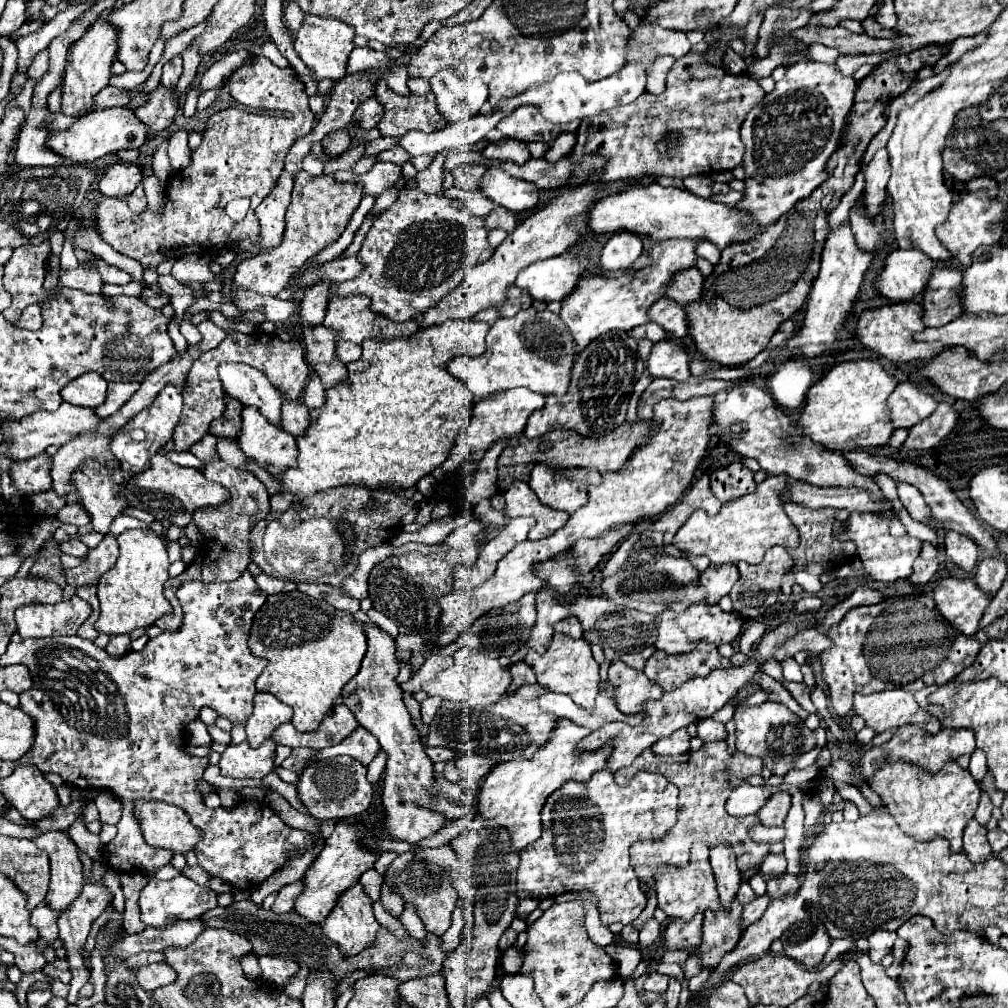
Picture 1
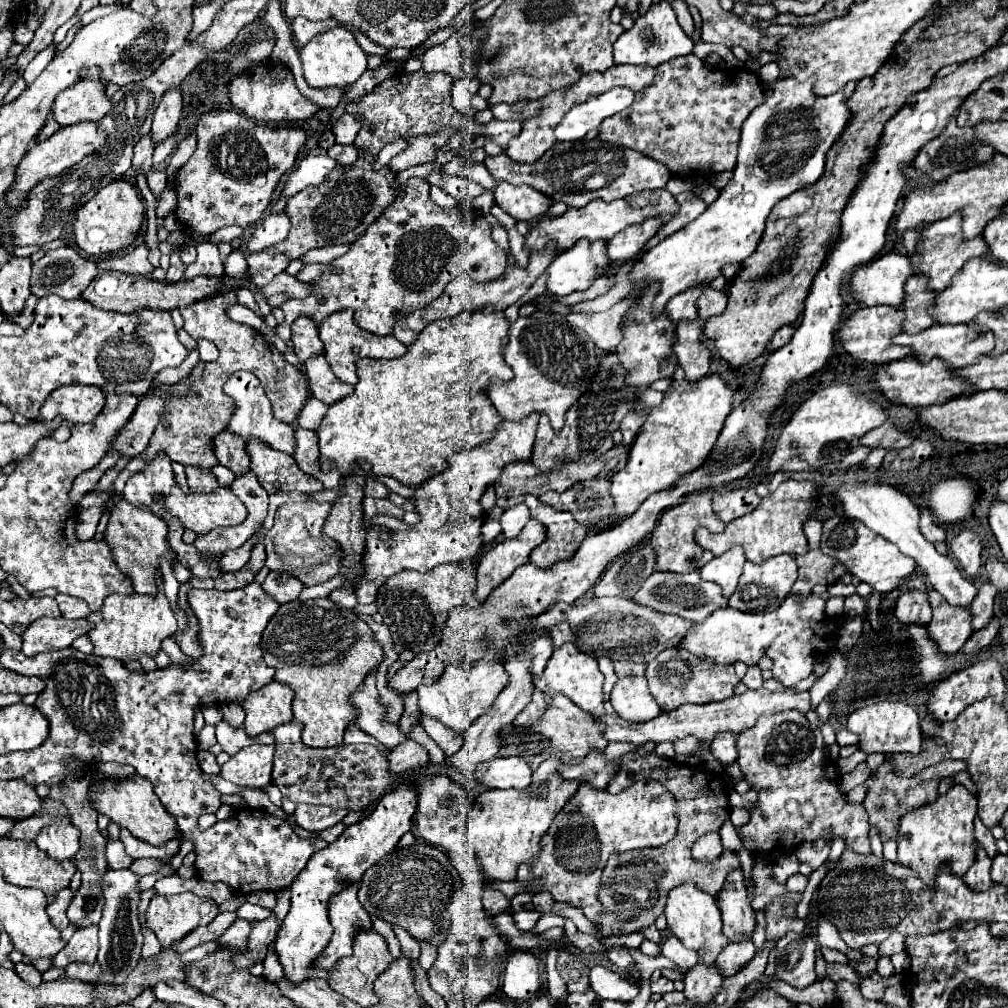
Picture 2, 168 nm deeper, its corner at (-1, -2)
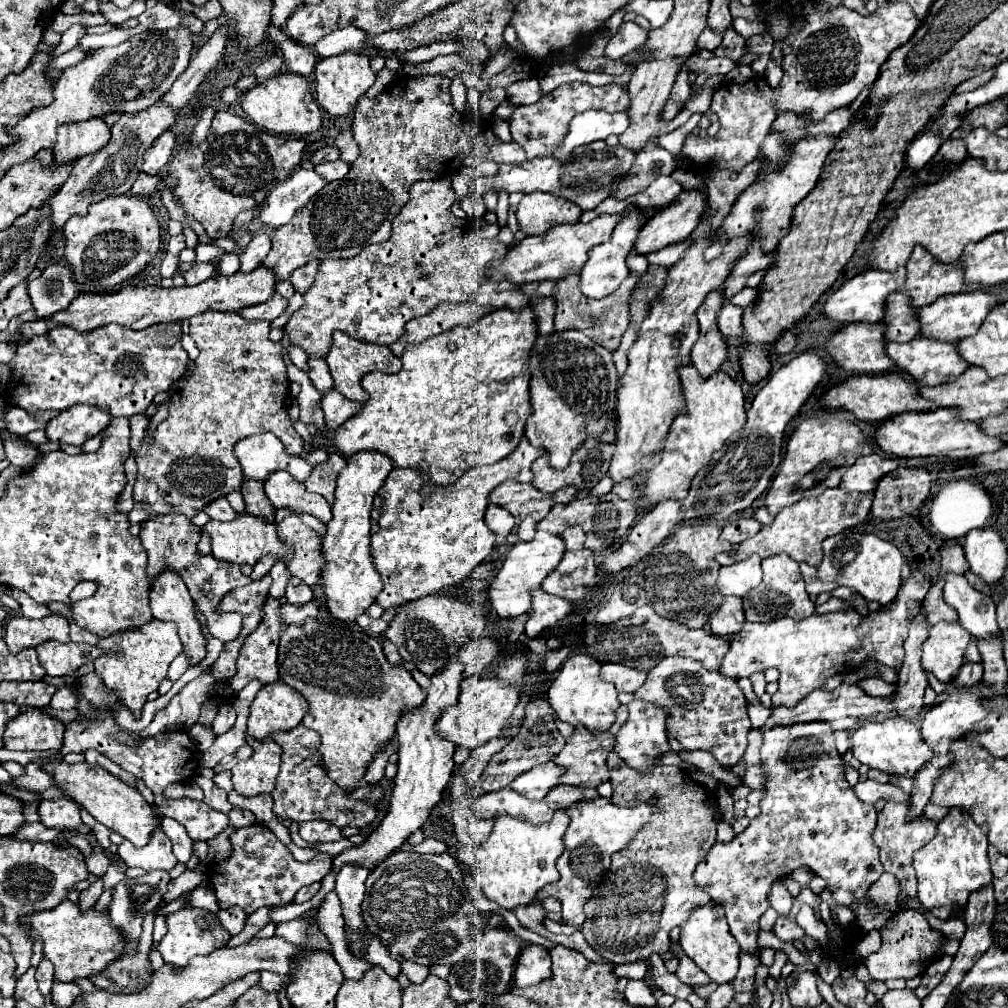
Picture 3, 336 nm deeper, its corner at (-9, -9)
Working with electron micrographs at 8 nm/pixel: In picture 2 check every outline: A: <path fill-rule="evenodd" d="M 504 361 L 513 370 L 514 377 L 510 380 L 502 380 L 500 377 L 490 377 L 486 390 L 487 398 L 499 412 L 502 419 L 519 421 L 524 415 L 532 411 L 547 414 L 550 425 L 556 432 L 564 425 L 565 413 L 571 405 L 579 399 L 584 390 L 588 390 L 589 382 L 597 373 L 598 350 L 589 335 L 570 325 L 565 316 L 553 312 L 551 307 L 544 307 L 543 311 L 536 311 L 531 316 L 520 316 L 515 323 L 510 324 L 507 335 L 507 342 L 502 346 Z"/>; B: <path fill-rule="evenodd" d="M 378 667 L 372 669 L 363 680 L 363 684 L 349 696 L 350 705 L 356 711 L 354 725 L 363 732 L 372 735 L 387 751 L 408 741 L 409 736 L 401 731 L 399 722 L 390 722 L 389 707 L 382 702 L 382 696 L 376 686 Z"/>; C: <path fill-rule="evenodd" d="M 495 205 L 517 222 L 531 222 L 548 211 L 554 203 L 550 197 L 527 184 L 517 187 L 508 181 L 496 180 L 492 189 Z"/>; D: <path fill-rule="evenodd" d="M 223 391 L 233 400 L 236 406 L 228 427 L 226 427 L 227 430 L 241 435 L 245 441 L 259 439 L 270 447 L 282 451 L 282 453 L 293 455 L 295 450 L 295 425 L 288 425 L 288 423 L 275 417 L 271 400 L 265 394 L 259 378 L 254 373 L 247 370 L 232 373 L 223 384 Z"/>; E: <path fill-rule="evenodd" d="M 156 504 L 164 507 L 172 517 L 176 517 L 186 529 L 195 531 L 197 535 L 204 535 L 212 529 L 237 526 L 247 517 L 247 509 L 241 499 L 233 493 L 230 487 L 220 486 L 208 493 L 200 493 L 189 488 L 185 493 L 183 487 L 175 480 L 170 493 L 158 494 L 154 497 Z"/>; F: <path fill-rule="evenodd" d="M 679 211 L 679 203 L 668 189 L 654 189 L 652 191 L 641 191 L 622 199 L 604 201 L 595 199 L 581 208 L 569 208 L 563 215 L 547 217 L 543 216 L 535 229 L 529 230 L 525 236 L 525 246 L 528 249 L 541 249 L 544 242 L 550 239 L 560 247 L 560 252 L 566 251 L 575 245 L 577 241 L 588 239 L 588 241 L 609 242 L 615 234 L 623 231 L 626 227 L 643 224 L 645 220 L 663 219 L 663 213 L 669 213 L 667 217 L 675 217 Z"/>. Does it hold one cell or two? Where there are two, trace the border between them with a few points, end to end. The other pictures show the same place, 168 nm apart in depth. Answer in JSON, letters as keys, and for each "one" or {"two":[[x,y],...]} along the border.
{"A":"one","B":"one","C":"one","D":"one","E":"one","F":"one"}

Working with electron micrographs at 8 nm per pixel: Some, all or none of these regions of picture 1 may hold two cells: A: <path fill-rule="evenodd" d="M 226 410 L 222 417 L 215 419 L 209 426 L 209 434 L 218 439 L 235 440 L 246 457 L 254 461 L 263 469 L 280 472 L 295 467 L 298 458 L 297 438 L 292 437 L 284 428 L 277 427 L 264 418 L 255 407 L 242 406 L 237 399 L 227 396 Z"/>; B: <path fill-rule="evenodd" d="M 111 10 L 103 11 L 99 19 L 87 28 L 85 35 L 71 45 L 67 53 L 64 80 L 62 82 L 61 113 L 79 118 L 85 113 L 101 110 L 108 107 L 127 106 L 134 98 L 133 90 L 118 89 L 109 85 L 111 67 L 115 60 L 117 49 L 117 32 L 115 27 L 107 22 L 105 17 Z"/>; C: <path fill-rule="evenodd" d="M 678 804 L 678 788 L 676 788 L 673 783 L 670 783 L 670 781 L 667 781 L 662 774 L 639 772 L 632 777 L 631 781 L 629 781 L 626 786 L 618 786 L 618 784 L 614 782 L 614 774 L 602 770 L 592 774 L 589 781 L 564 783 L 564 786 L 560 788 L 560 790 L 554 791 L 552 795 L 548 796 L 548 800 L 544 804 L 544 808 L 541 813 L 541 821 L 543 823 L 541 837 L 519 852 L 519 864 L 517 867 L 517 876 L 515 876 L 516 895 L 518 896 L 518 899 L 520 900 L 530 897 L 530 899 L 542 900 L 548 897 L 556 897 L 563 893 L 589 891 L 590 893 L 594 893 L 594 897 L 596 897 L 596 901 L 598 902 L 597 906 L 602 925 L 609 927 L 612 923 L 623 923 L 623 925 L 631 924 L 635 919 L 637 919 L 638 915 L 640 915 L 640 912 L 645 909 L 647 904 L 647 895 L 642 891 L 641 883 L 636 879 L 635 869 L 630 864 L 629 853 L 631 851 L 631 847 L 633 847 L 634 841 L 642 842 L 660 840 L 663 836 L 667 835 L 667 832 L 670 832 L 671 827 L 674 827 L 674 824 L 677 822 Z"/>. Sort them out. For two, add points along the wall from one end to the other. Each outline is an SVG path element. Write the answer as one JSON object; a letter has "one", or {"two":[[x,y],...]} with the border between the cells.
{"A":{"two":[[243,406],[241,411],[241,431],[236,441]]},"B":{"two":[[108,85],[93,97],[92,105],[86,112]]},"C":"one"}

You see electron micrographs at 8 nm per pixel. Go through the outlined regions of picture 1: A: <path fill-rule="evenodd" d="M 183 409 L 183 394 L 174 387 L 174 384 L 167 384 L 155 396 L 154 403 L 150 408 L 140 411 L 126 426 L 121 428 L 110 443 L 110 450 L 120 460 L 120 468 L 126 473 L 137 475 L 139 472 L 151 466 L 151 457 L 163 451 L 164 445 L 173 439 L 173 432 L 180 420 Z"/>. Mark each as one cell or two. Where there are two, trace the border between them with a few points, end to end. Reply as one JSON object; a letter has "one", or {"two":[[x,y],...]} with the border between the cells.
{"A":"one"}

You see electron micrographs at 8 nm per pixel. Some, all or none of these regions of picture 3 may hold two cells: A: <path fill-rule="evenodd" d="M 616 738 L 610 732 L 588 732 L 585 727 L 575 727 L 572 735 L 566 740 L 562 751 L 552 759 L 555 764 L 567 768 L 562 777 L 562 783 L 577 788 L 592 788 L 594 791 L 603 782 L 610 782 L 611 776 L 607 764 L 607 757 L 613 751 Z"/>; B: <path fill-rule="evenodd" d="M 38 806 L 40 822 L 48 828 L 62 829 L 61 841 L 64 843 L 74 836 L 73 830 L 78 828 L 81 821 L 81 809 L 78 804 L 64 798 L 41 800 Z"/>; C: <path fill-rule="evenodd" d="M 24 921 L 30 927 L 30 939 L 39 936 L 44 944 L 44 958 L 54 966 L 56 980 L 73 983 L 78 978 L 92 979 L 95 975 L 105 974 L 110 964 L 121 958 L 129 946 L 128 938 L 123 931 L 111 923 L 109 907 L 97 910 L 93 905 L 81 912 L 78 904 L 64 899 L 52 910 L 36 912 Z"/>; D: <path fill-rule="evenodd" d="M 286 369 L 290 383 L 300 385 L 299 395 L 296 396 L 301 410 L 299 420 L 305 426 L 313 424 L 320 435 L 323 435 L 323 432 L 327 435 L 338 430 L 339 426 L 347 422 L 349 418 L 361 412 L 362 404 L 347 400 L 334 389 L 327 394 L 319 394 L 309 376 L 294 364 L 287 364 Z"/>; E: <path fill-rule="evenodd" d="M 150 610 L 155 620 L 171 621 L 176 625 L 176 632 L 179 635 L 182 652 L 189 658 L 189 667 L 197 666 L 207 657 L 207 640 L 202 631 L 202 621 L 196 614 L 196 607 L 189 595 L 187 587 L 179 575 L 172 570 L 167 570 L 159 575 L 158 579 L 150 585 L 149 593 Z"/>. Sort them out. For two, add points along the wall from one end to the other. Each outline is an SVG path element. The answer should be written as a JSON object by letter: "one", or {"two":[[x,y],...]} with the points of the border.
{"A":"one","B":"one","C":"one","D":{"two":[[322,395],[323,421],[329,432]]},"E":"one"}

